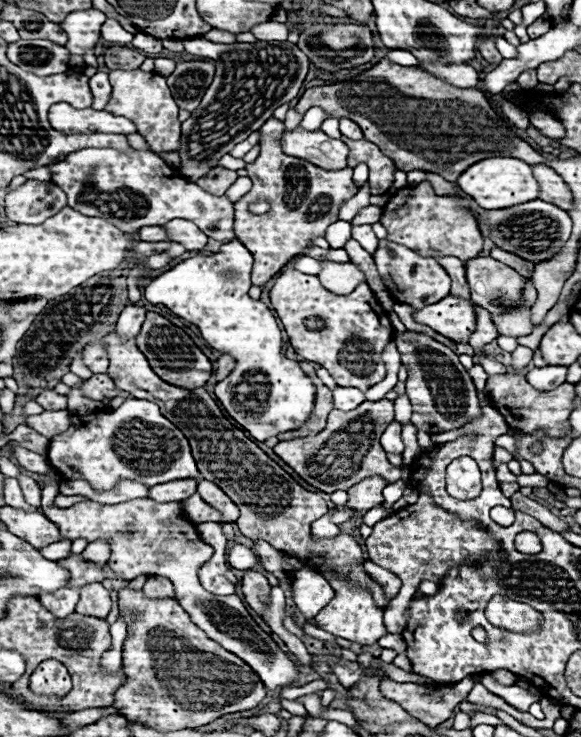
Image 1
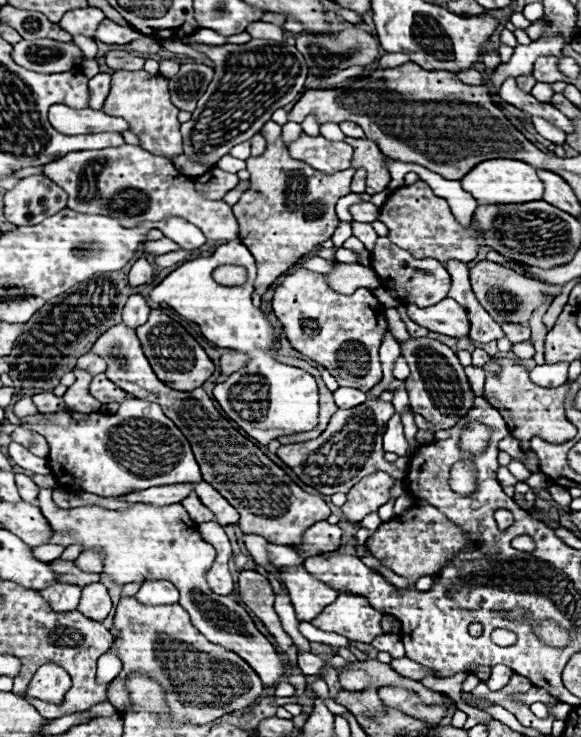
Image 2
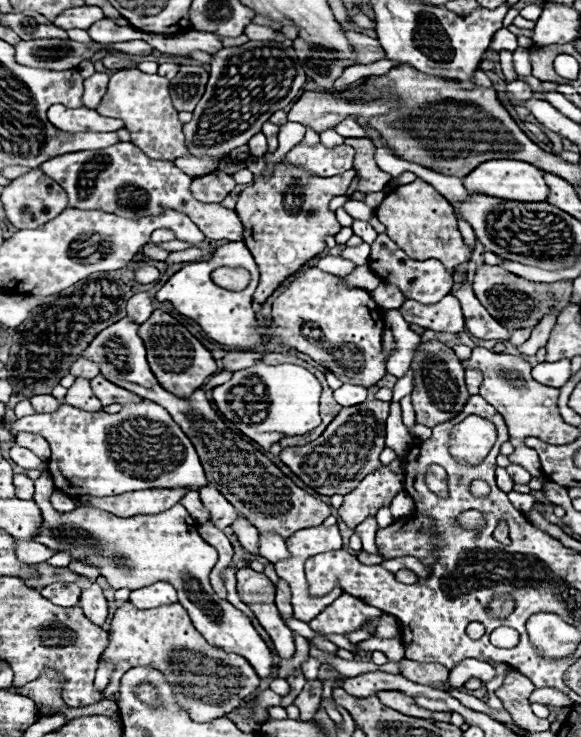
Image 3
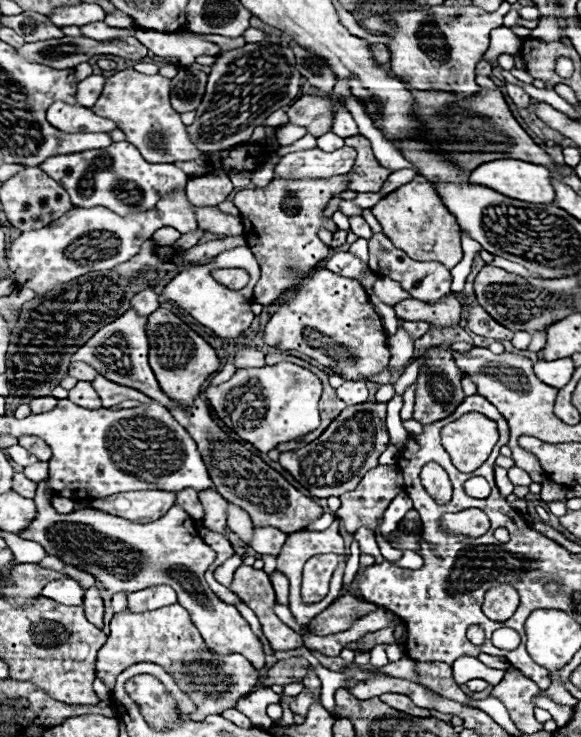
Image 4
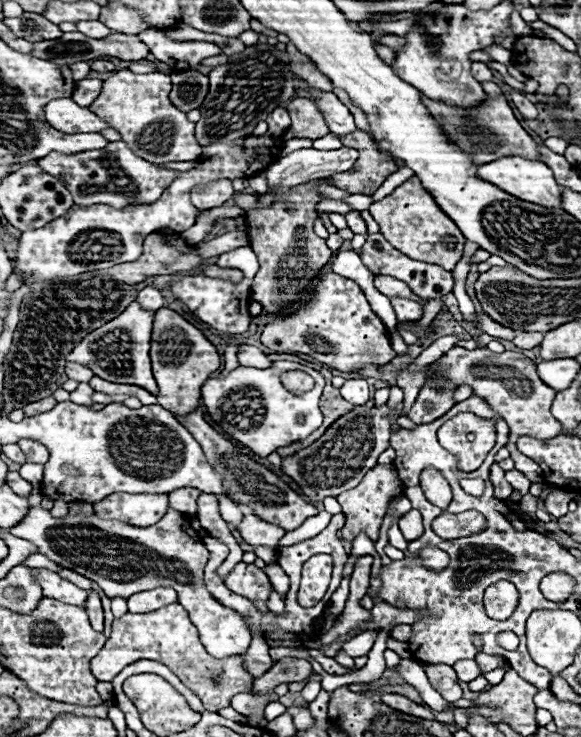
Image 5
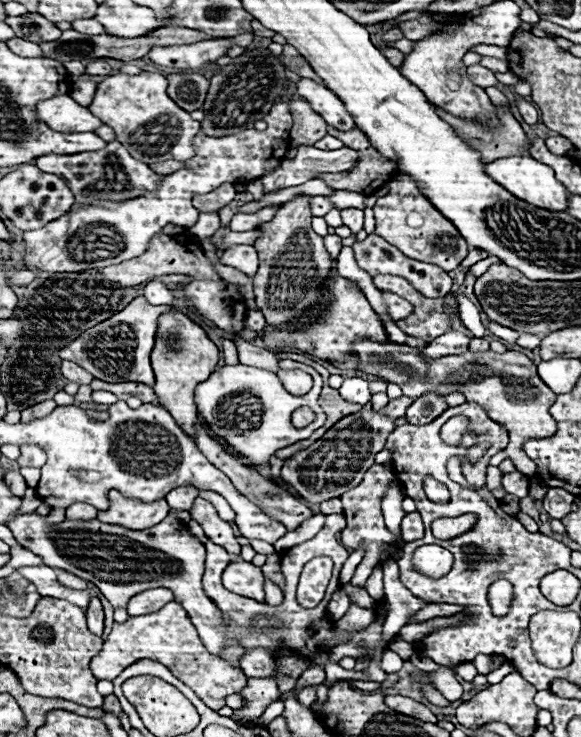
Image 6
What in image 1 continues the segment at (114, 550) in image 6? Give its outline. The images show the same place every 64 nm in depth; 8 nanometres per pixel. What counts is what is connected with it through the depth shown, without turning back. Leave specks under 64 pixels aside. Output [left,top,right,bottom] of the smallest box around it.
[42,500,298,690]

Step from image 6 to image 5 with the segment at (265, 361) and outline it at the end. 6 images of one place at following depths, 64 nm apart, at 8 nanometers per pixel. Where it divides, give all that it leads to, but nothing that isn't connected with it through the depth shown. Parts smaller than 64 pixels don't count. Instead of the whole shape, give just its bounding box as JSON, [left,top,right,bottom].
[238,344,272,368]

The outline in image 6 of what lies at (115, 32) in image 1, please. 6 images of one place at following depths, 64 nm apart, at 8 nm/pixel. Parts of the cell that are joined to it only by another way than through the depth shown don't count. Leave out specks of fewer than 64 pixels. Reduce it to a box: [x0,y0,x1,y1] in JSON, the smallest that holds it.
[72,18,104,34]

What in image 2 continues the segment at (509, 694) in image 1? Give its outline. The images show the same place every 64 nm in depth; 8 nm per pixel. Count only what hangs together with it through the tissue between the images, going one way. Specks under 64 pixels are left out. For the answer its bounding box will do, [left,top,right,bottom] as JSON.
[520,688,558,706]

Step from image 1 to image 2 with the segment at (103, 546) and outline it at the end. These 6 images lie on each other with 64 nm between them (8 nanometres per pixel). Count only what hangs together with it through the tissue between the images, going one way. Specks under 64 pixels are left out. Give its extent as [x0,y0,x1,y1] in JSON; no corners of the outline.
[74,550,102,574]

